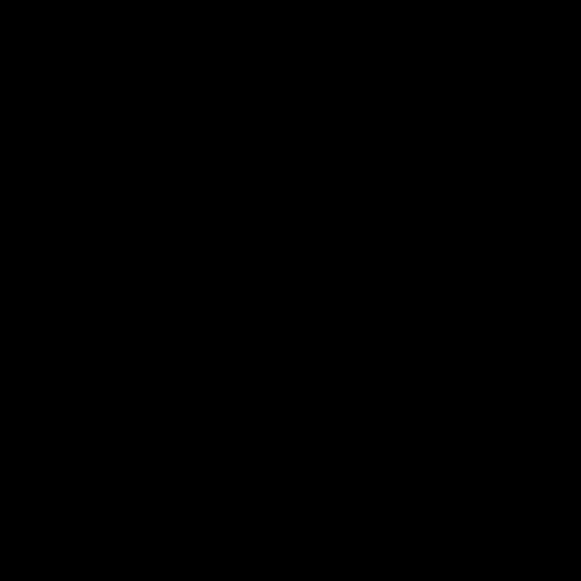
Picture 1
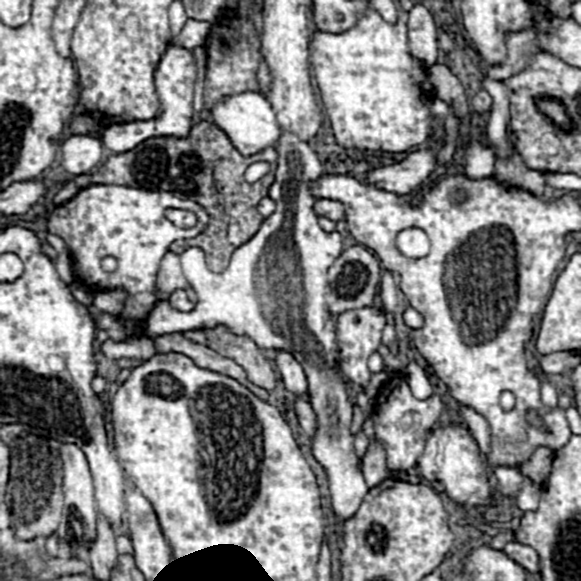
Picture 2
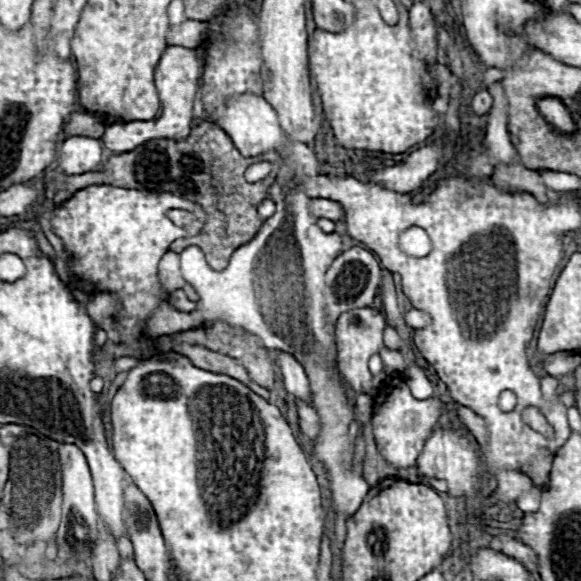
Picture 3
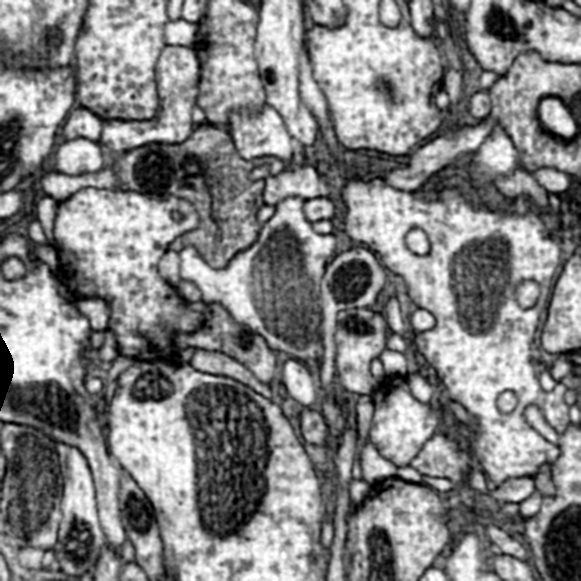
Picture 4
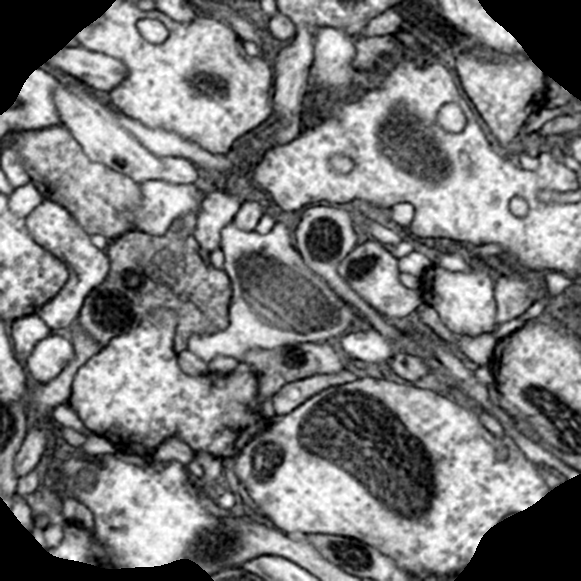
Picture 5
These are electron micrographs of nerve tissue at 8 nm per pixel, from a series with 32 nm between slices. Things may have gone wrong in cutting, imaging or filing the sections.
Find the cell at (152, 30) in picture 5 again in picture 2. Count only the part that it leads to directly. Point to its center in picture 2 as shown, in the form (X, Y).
(384, 6)

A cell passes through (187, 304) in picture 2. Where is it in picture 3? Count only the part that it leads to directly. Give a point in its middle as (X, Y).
(179, 300)

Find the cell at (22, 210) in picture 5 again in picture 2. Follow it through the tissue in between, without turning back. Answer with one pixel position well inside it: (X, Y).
(195, 34)

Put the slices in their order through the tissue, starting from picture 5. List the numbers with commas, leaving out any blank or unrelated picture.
5, 4, 3, 2

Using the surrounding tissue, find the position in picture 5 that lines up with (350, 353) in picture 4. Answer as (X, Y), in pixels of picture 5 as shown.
(377, 289)

